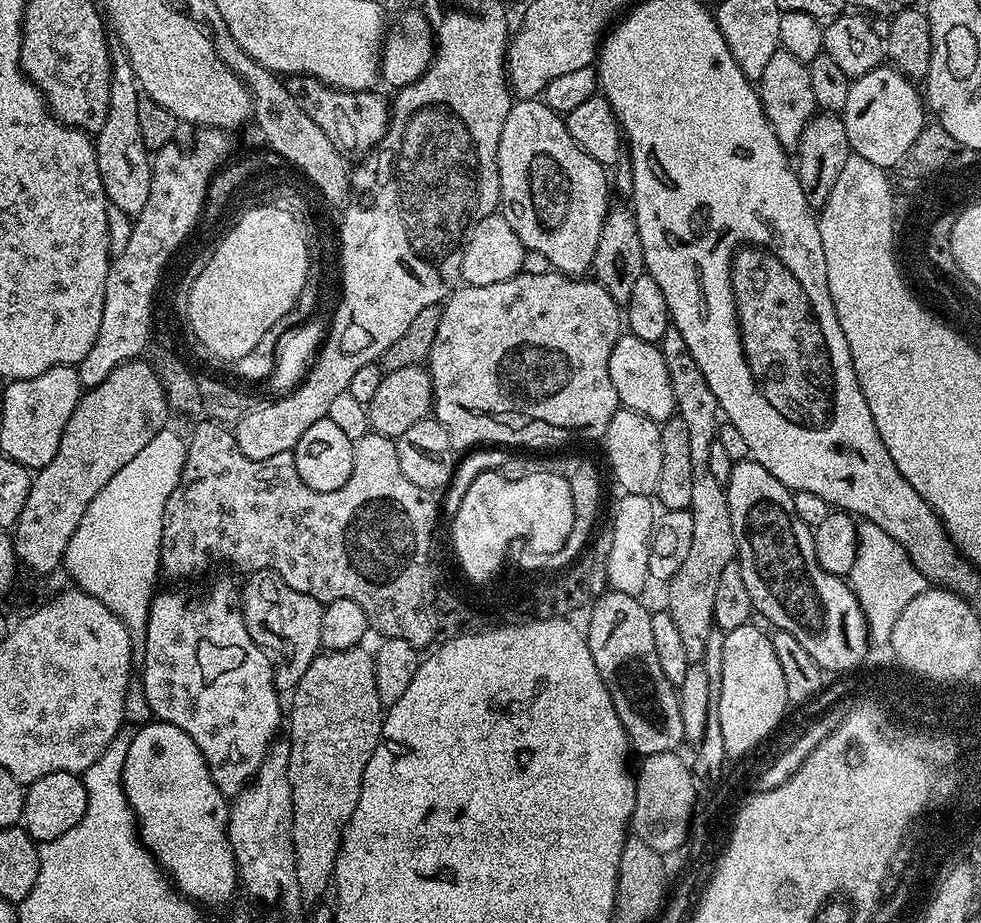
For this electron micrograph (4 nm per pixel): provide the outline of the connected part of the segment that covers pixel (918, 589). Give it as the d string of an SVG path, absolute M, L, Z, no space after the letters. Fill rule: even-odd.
M867 522L856 529L856 561L846 579L862 606L873 645L887 645L891 641L898 614L902 614L902 610L906 610L906 606L910 606L910 602L914 602L926 587L924 575L912 564L908 551L890 538L890 534Z

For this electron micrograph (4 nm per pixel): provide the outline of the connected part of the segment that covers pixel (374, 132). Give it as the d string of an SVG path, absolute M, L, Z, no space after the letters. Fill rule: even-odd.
M289 76L286 83L298 106L302 106L302 110L310 114L314 122L318 122L322 134L326 134L326 138L330 138L330 142L334 142L334 146L341 152L371 153L386 134L390 104L387 99L384 101L379 96L379 91L347 92L341 88L329 88L313 76Z

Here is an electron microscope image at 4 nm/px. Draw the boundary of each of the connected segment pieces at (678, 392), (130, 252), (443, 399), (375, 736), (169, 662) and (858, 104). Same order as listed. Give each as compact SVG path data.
M669 326L664 337L658 341L658 347L662 358L666 358L666 370L670 370L670 386L674 390L676 412L682 422L686 422L686 431L690 434L690 463L694 466L694 486L688 507L694 518L694 538L690 538L690 551L682 561L678 574L667 581L666 611L678 626L686 658L690 662L696 662L703 657L707 648L707 636L714 627L714 590L718 590L718 578L722 570L726 570L726 566L736 560L736 539L734 526L730 526L727 487L718 482L710 471L710 446L718 438L716 416L720 412L714 390L710 390L706 378L702 378L702 370L698 370L698 362L694 362L681 329Z
M196 126L185 136L183 133L166 142L152 156L150 198L146 198L142 214L134 217L126 246L115 253L106 278L102 326L98 326L98 338L90 346L90 354L78 365L80 383L85 389L106 382L115 368L145 355L152 336L152 299L160 275L168 259L179 253L185 232L196 219L196 212L203 208L212 176L232 156L232 140L228 136L231 135L223 128Z
M549 270L544 274L528 274L521 271L506 282L494 282L494 286L461 286L448 297L440 310L438 334L434 334L434 346L430 350L426 367L432 380L432 412L434 419L450 434L450 442L457 450L472 450L477 446L511 446L521 444L528 448L536 444L562 444L576 437L599 441L610 426L616 409L621 407L618 390L610 382L610 350L622 335L621 305L606 294L606 290L594 278L565 276L564 273Z
M364 646L347 648L346 650L338 650L337 652L321 651L314 658L314 662L310 662L310 666L306 669L306 674L302 674L298 686L291 689L290 696L292 696L292 713L289 716L287 713L286 716L286 732L288 728L288 780L286 780L286 784L287 787L292 789L292 801L294 802L294 818L292 819L294 867L298 870L298 890L300 891L300 897L304 900L305 905L312 906L325 899L324 891L327 888L329 891L332 871L336 868L336 859L340 853L340 841L344 839L344 830L348 827L350 818L358 806L358 794L362 790L362 774L366 770L366 762L370 762L370 754L374 754L374 750L380 741L380 731L384 725L386 708L378 698L378 686L374 682L373 653L371 651L367 652Z
M220 580L209 592L204 592L201 596L187 596L184 592L163 592L157 591L152 597L152 605L148 611L148 618L143 625L144 628L144 700L148 703L151 714L157 721L178 726L181 730L186 730L190 738L194 738L194 746L202 750L202 758L206 758L206 766L218 786L218 790L225 798L235 798L243 789L249 787L252 775L260 768L260 763L264 760L264 755L268 752L268 747L272 744L272 739L276 736L276 731L282 728L282 712L280 716L280 696L276 686L274 675L274 661L250 638L250 634L244 625L244 614L242 611L242 596L238 591L238 584L232 580Z
M881 66L870 70L870 74L855 77L842 113L849 149L880 168L880 158L874 154L882 154L882 144L892 144L898 138L906 138L906 142L918 138L926 125L926 104L916 88L913 81L891 66Z

